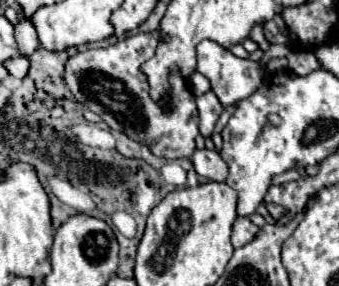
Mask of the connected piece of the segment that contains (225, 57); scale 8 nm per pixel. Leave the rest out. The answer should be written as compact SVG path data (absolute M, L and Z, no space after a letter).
M201 41L197 45L197 71L211 81L211 89L219 97L223 107L239 103L241 99L247 99L263 83L263 61L239 59L231 51L219 47L213 41Z

